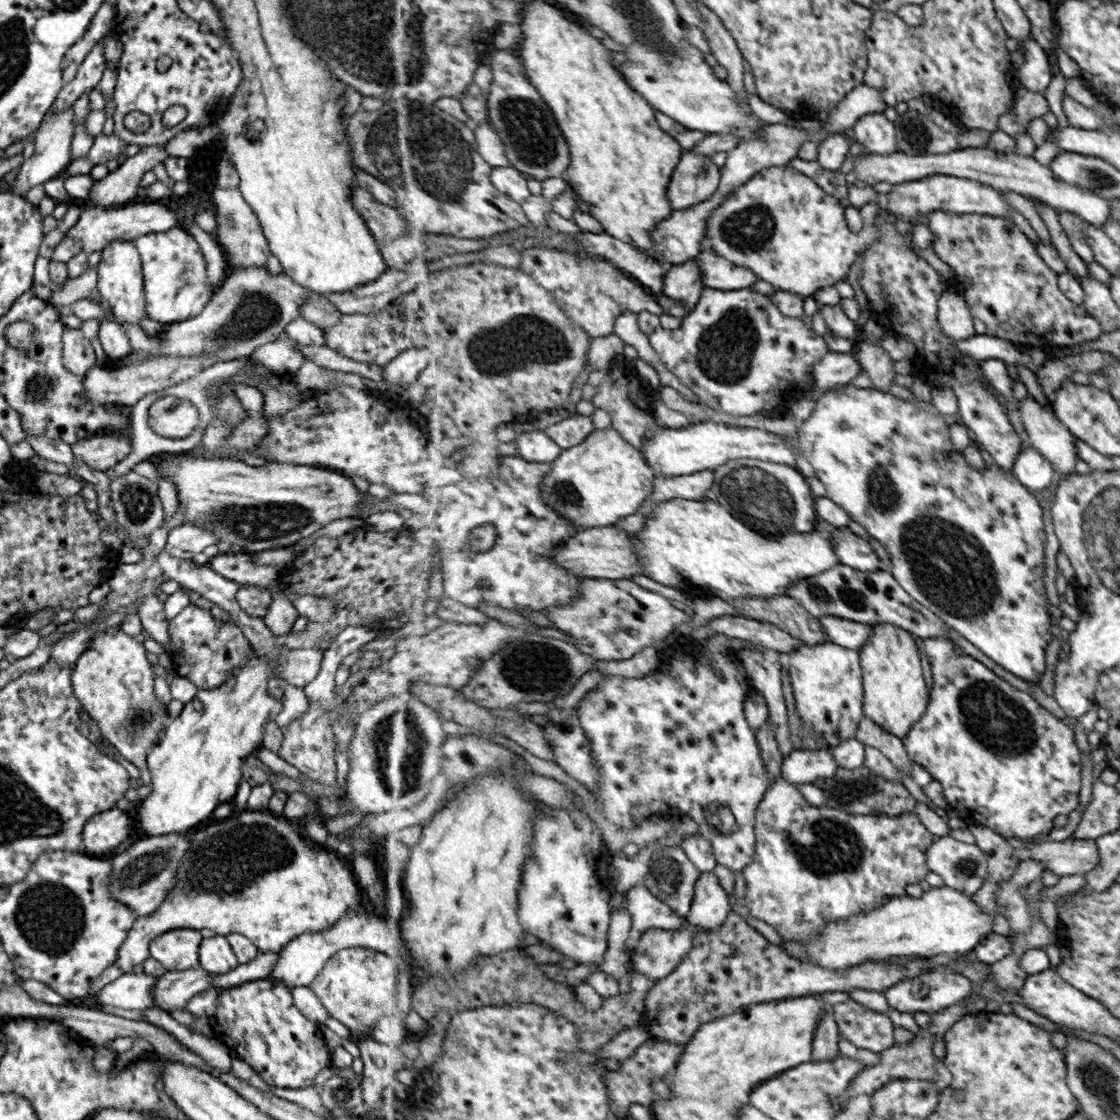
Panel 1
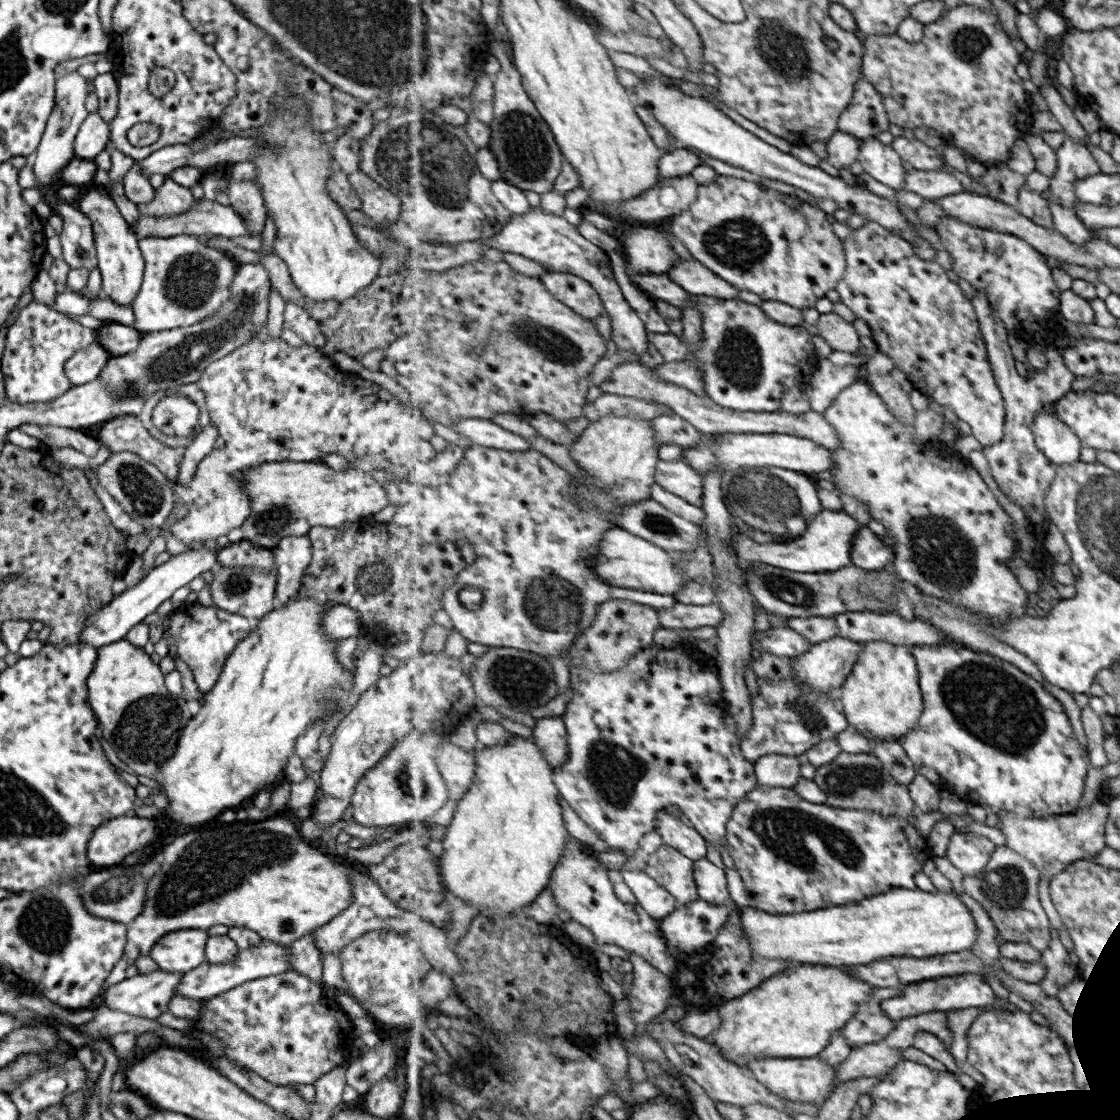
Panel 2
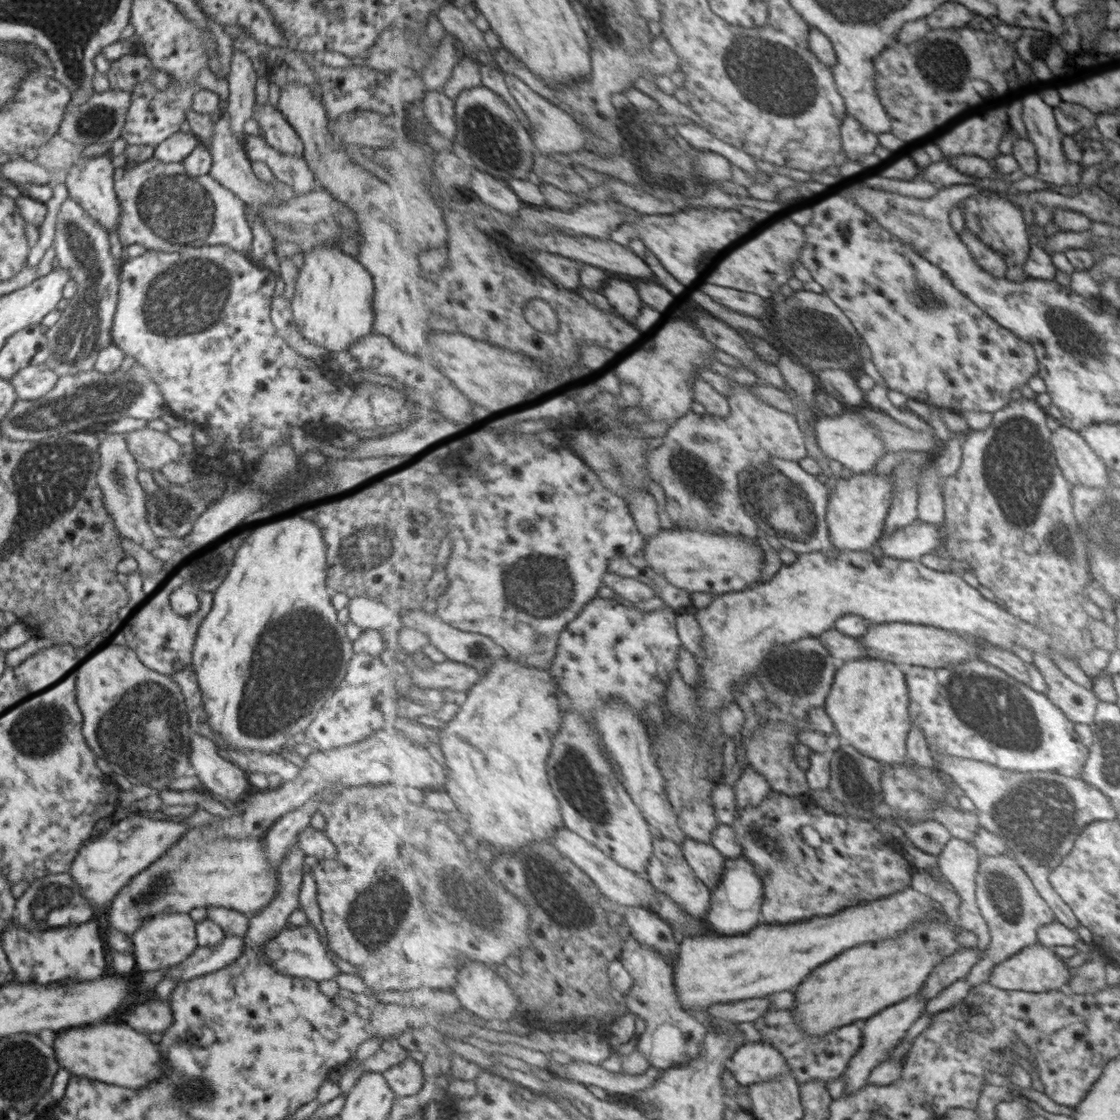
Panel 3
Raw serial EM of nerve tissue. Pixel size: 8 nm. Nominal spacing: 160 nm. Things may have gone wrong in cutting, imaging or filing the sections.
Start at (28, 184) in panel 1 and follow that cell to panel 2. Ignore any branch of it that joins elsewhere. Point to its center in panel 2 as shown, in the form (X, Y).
(56, 149)

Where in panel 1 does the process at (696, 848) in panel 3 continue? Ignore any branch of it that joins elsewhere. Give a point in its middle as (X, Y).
(711, 907)

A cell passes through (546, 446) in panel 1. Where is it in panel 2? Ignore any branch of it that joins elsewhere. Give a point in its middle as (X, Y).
(485, 433)

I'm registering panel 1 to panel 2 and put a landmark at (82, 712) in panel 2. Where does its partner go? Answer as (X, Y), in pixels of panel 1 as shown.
(76, 712)

